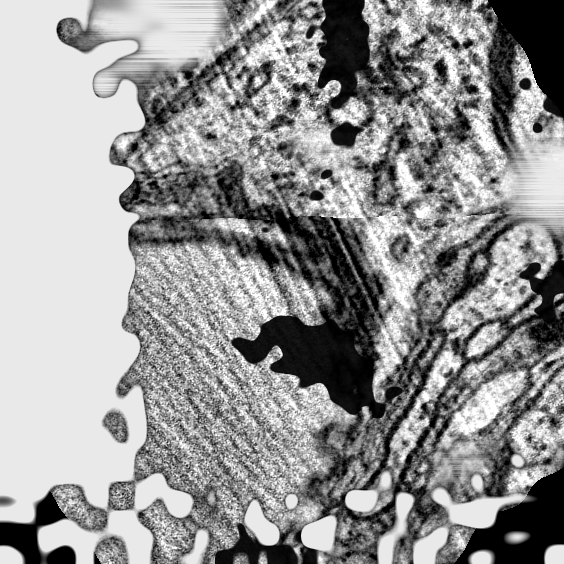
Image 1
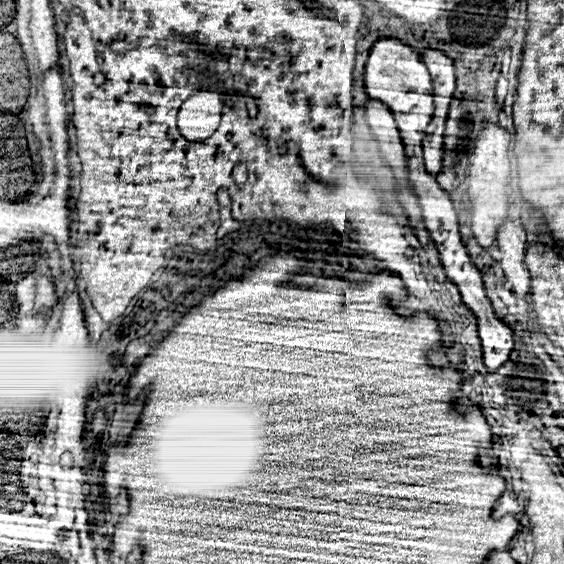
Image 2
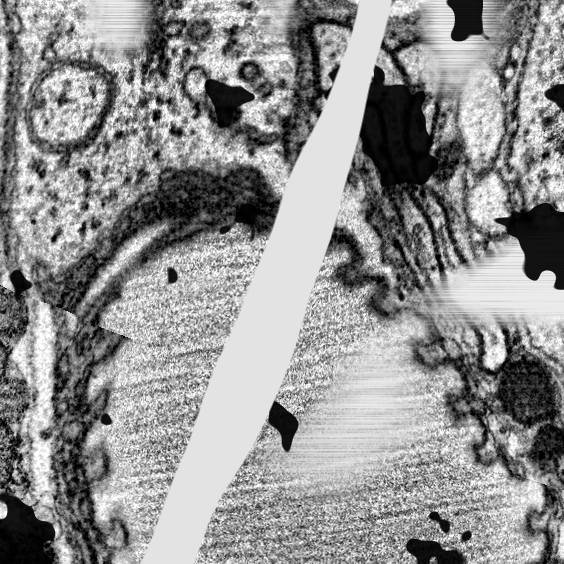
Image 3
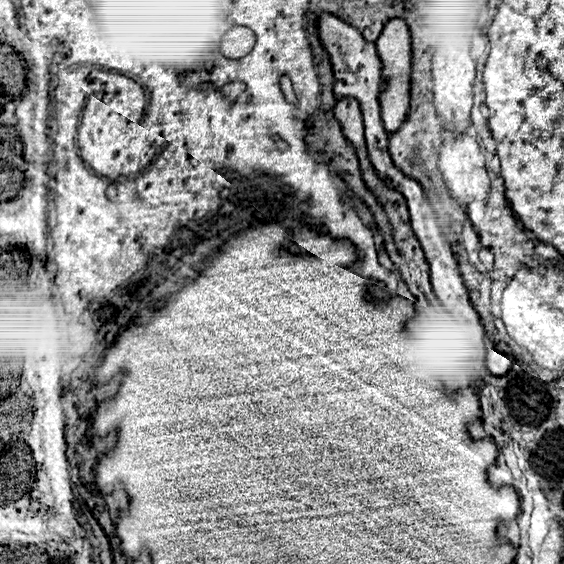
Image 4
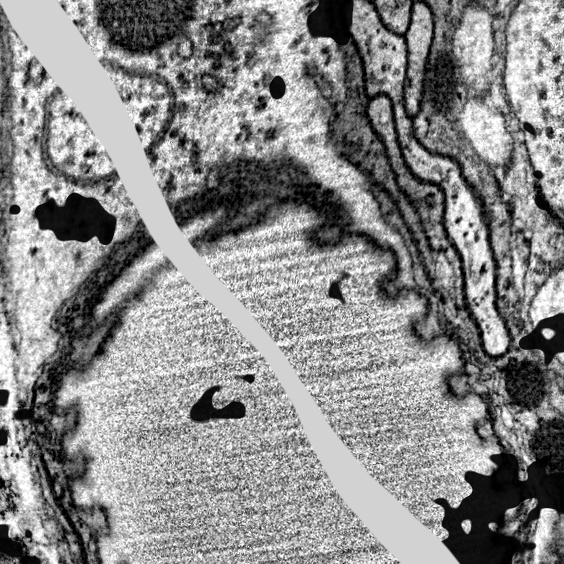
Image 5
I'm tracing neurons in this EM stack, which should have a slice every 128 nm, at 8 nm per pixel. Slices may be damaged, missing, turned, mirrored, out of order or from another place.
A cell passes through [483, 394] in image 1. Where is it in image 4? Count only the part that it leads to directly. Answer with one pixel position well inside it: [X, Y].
[454, 71]

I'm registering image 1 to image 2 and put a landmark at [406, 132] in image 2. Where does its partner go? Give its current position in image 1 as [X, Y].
[486, 290]

